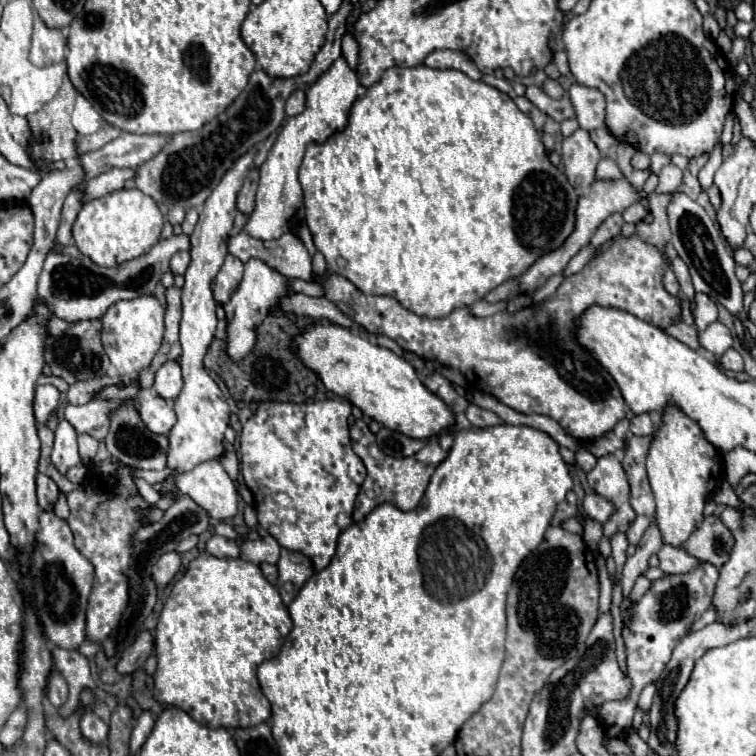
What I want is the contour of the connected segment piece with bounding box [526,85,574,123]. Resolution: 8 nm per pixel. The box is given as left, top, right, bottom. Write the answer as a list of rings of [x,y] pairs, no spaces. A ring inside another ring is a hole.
[[[526,87],[526,97],[540,109],[544,111],[546,115],[550,115],[554,121],[562,121],[562,119],[570,119],[574,117],[574,109],[572,109],[572,103],[568,97],[562,97],[562,99],[552,99],[548,97],[540,87]]]

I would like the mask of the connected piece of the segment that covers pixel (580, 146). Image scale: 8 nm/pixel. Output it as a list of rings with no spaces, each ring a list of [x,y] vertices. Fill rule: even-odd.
[[[576,129],[570,137],[562,141],[562,159],[566,165],[568,181],[584,193],[596,181],[596,165],[602,159],[598,147],[590,139],[590,133]]]

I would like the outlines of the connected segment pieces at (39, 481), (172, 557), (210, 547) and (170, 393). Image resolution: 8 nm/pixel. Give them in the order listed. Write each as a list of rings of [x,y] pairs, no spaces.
[[[38,475],[36,477],[36,491],[38,491],[38,505],[40,505],[40,509],[42,511],[52,511],[56,499],[60,495],[58,485],[50,477]]]
[[[176,551],[164,553],[158,559],[158,563],[154,565],[154,581],[156,581],[156,585],[162,589],[176,575],[178,569],[180,569],[180,555]]]
[[[212,535],[212,539],[206,543],[206,551],[214,557],[238,557],[240,555],[240,547],[236,545],[236,541],[230,541],[220,535]]]
[[[166,361],[154,375],[152,389],[166,401],[172,401],[182,391],[182,373],[178,361]]]

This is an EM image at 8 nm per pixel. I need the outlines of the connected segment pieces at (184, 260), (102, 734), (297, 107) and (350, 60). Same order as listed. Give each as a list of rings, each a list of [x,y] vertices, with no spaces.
[[[178,251],[172,257],[172,261],[170,261],[172,273],[180,273],[180,275],[184,275],[184,271],[188,269],[188,265],[190,265],[190,253],[188,251]]]
[[[92,711],[82,715],[82,719],[80,719],[80,731],[82,731],[82,737],[88,739],[92,745],[106,743],[108,725],[100,717],[96,717]]]
[[[294,91],[290,99],[286,101],[286,115],[300,115],[306,109],[306,93],[304,91]]]
[[[346,33],[346,35],[342,37],[342,57],[346,59],[346,63],[348,63],[348,67],[350,67],[352,71],[356,71],[356,69],[358,69],[360,45],[358,45],[358,41],[354,39],[354,35],[352,35],[352,33]]]

